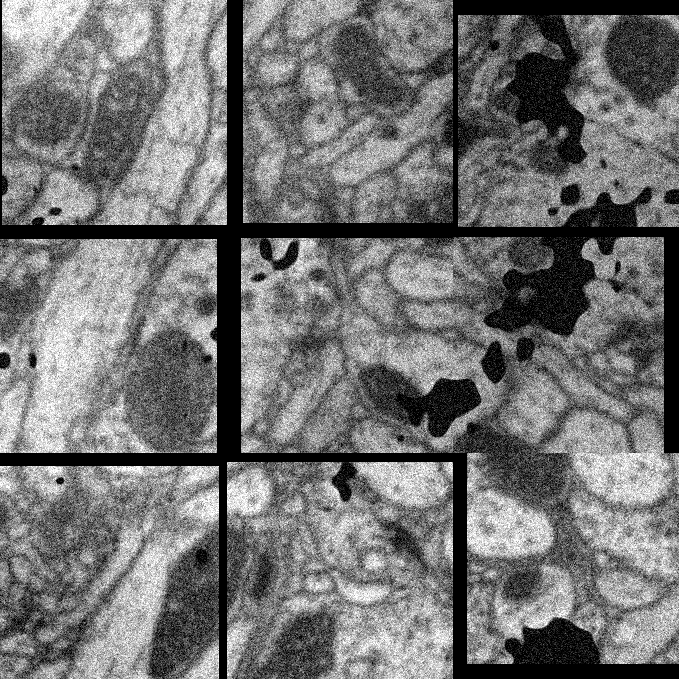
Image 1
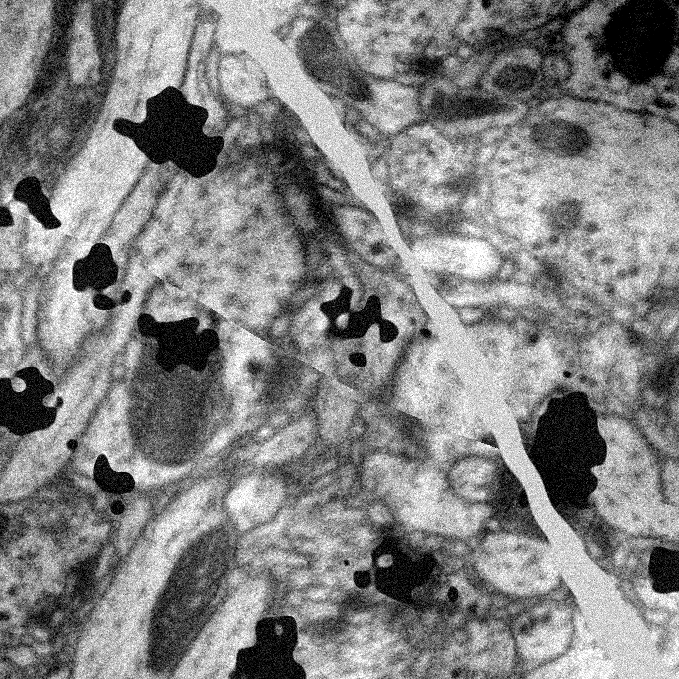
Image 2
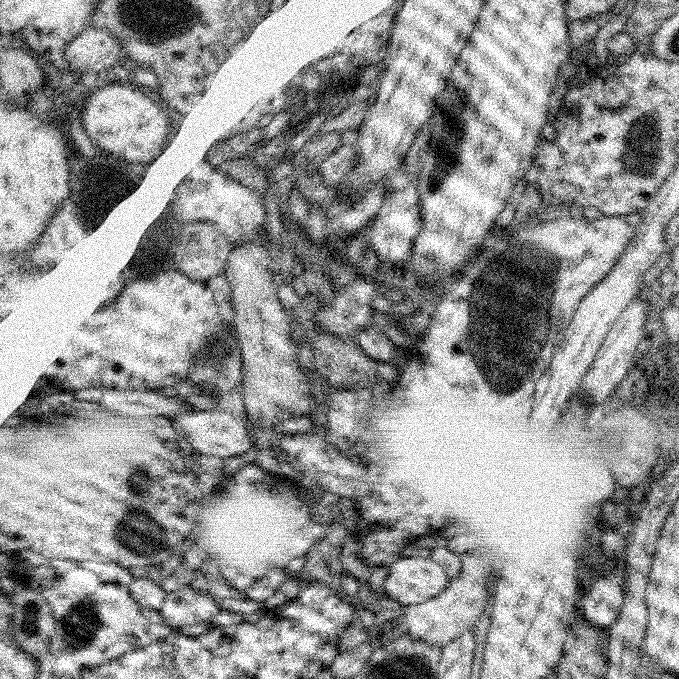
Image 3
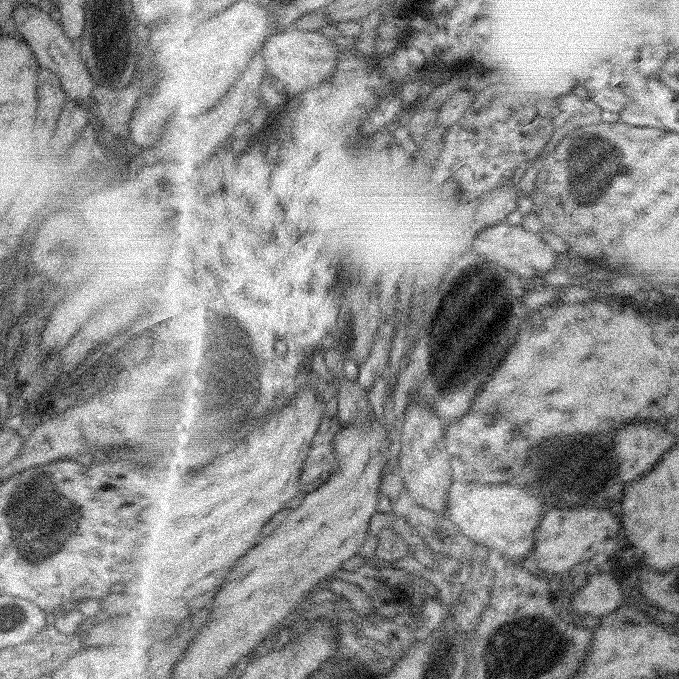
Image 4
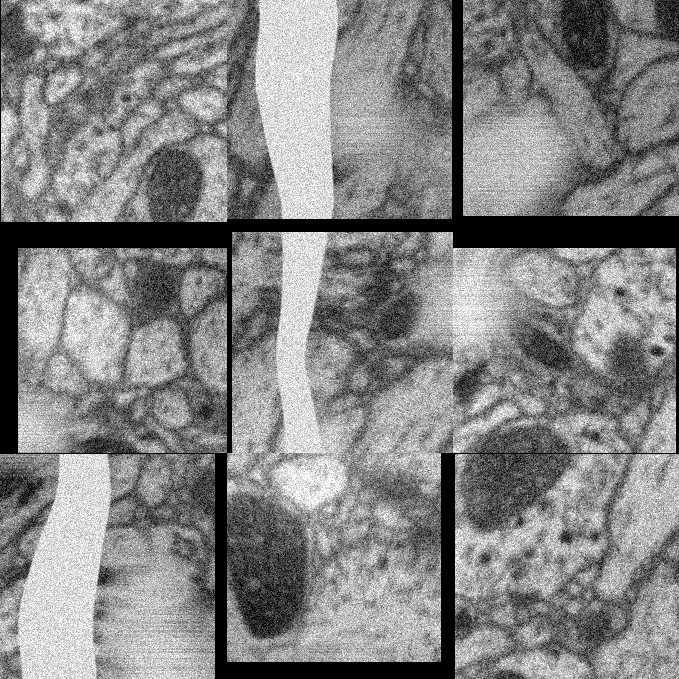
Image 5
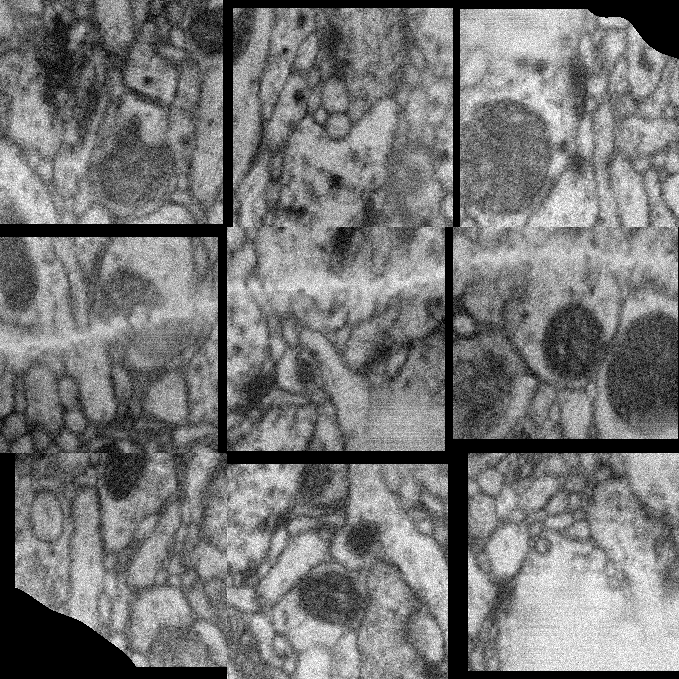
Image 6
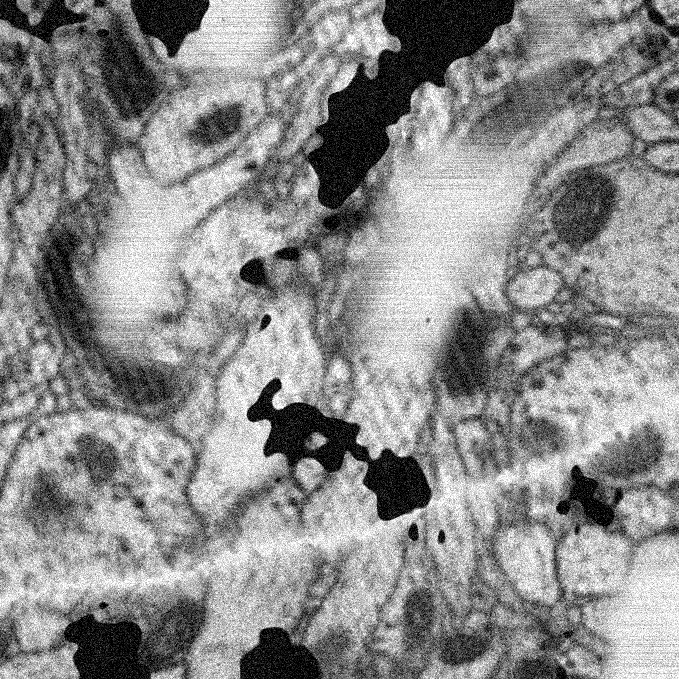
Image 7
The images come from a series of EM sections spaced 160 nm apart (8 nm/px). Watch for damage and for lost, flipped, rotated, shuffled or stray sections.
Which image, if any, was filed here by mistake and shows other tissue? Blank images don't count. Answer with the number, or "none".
6

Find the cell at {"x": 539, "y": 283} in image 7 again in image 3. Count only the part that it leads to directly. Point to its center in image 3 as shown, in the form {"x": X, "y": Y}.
{"x": 217, "y": 433}

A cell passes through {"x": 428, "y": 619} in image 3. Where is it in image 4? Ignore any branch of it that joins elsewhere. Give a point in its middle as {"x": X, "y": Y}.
{"x": 225, "y": 42}

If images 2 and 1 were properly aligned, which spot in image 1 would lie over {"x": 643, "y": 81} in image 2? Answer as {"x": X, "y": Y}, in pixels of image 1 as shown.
{"x": 645, "y": 112}

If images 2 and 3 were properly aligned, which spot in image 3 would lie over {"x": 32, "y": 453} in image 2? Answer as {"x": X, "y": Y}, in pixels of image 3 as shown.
{"x": 657, "y": 228}

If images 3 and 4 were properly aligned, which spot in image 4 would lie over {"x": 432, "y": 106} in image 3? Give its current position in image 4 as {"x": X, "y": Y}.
{"x": 273, "y": 535}

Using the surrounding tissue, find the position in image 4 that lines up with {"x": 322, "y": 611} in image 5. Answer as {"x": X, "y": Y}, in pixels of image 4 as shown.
{"x": 547, "y": 364}

